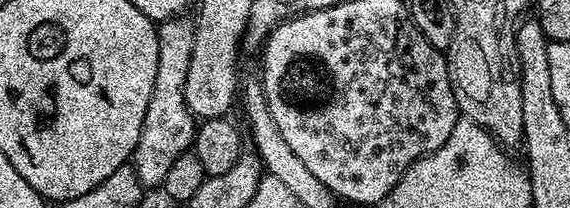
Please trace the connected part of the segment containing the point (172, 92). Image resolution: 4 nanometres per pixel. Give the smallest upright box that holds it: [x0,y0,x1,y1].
[131,20,195,188]

